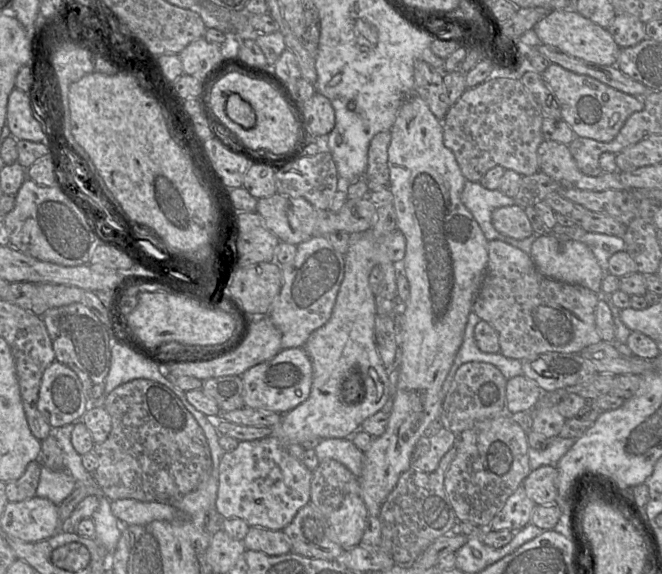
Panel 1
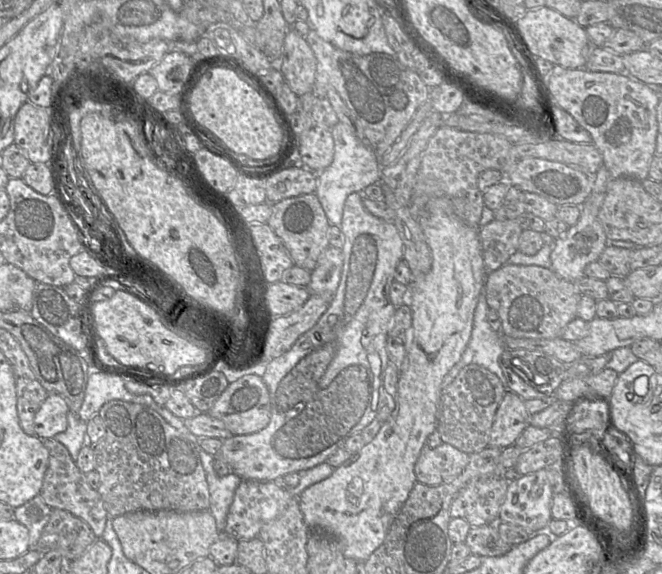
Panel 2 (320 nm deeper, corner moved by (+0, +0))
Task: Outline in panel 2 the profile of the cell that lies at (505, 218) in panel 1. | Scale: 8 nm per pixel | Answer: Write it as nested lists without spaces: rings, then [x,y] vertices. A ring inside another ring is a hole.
[[[493,219],[479,228],[484,265],[488,272],[505,265],[509,257],[518,251],[522,230],[515,219]]]

